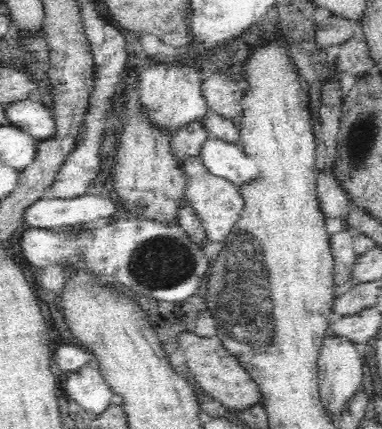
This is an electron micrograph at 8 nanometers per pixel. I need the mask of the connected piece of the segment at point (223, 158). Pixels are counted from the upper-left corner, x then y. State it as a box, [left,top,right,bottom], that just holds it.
[201,138,261,187]

